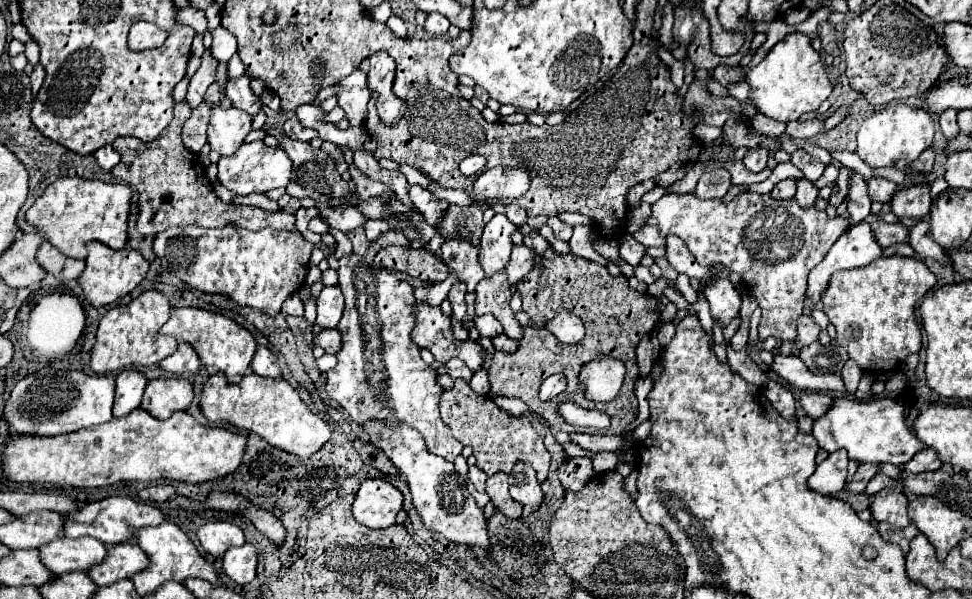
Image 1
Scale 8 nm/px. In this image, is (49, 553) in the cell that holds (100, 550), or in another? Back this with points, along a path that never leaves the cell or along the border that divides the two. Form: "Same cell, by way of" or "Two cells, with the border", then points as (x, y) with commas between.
Same cell, by way of (64, 551)

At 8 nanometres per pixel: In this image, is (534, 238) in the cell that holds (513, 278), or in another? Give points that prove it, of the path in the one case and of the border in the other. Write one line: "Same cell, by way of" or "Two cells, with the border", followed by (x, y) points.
Two cells, with the border (524, 244), (526, 244), (526, 247), (530, 248), (531, 252), (533, 253), (535, 270)

